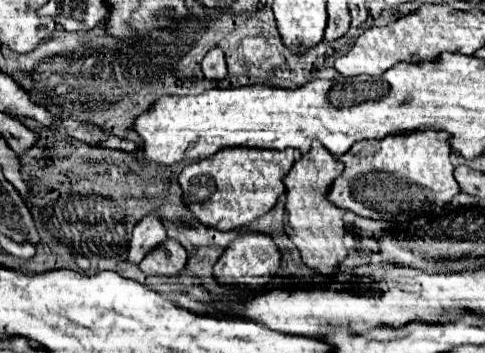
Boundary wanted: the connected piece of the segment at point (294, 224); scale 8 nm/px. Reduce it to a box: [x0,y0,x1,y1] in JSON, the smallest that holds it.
[285,141,347,277]

